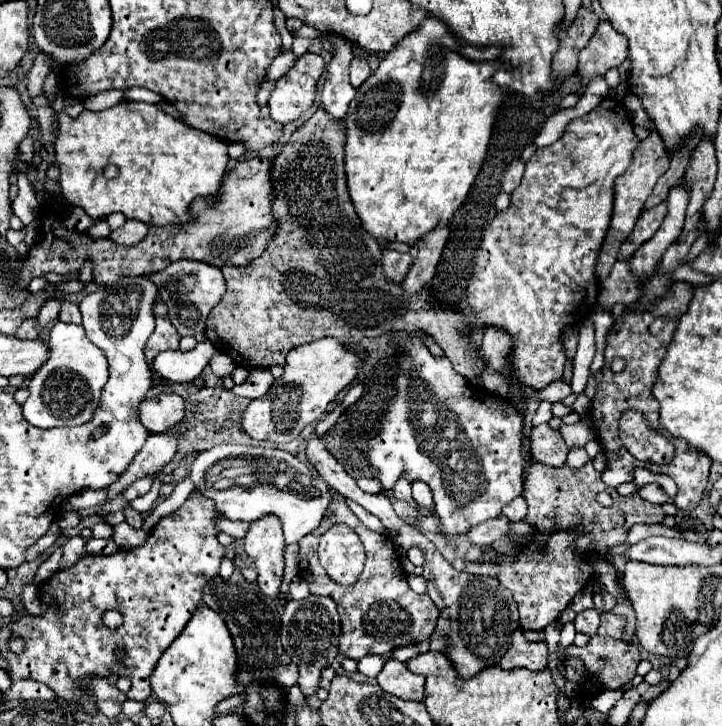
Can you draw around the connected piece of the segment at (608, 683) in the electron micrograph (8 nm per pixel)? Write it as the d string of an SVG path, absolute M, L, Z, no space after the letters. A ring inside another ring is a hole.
M594 635L584 647L570 645L566 655L578 655L586 663L588 675L598 675L606 689L618 689L628 683L636 675L636 667L642 659L634 643L600 635Z

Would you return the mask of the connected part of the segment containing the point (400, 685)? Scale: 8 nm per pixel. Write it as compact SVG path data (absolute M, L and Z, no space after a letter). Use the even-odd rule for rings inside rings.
M388 659L382 667L382 671L376 677L378 685L404 699L404 701L422 701L424 699L424 675L416 675L412 671L408 671L406 663L396 661L396 659Z

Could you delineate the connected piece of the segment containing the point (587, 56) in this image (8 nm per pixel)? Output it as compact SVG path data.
M602 21L590 43L580 51L578 77L582 85L588 85L598 75L606 75L608 69L620 67L626 57L628 41L622 39L622 35L616 33L608 21Z

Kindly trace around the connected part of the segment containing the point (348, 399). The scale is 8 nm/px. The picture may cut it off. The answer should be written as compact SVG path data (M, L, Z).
M356 383L354 387L350 387L350 389L346 391L346 395L342 397L342 405L344 405L344 407L350 407L352 403L356 403L356 401L360 399L360 395L362 395L362 391L364 391L364 387L362 387L362 383Z

